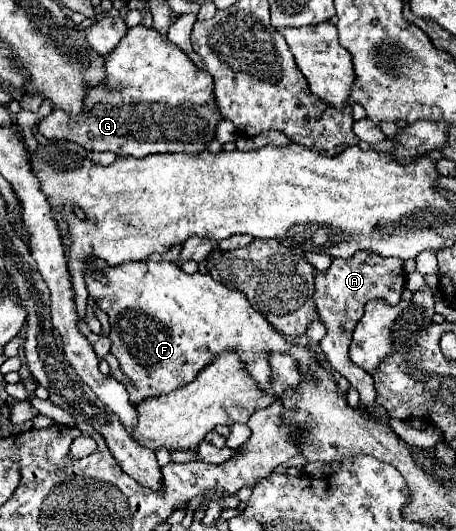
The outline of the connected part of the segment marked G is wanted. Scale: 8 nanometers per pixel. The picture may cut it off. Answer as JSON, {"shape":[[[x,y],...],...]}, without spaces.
{"shape":[[[136,25],[126,31],[114,51],[102,55],[106,67],[106,81],[96,87],[86,87],[84,111],[76,117],[62,109],[54,109],[48,117],[38,123],[38,133],[46,139],[74,141],[88,151],[112,151],[118,157],[144,157],[152,153],[200,153],[214,139],[214,125],[220,113],[210,107],[212,77],[210,73],[198,69],[192,59],[178,49],[174,43],[166,43],[156,29],[146,29]]]}

